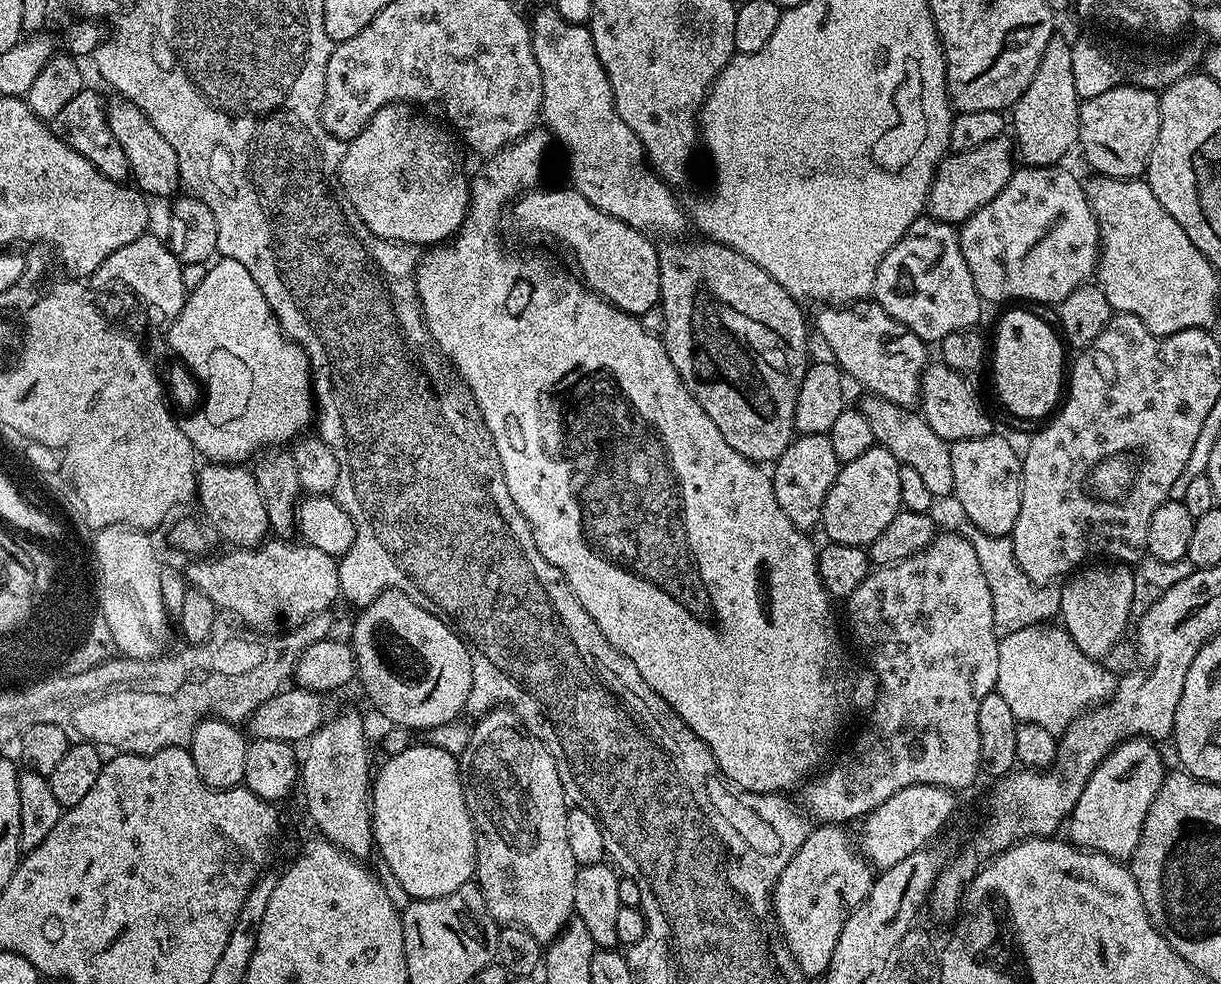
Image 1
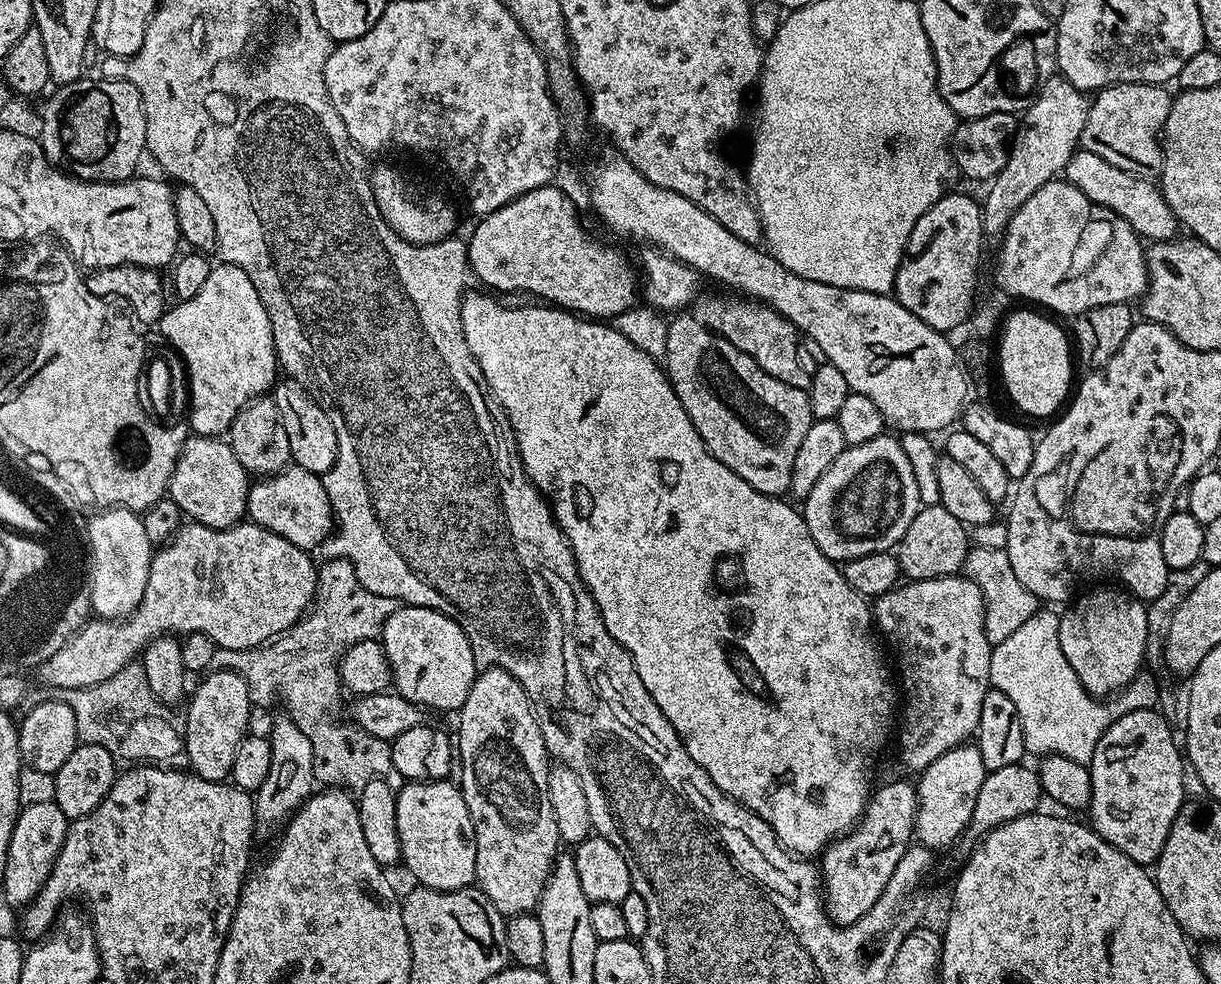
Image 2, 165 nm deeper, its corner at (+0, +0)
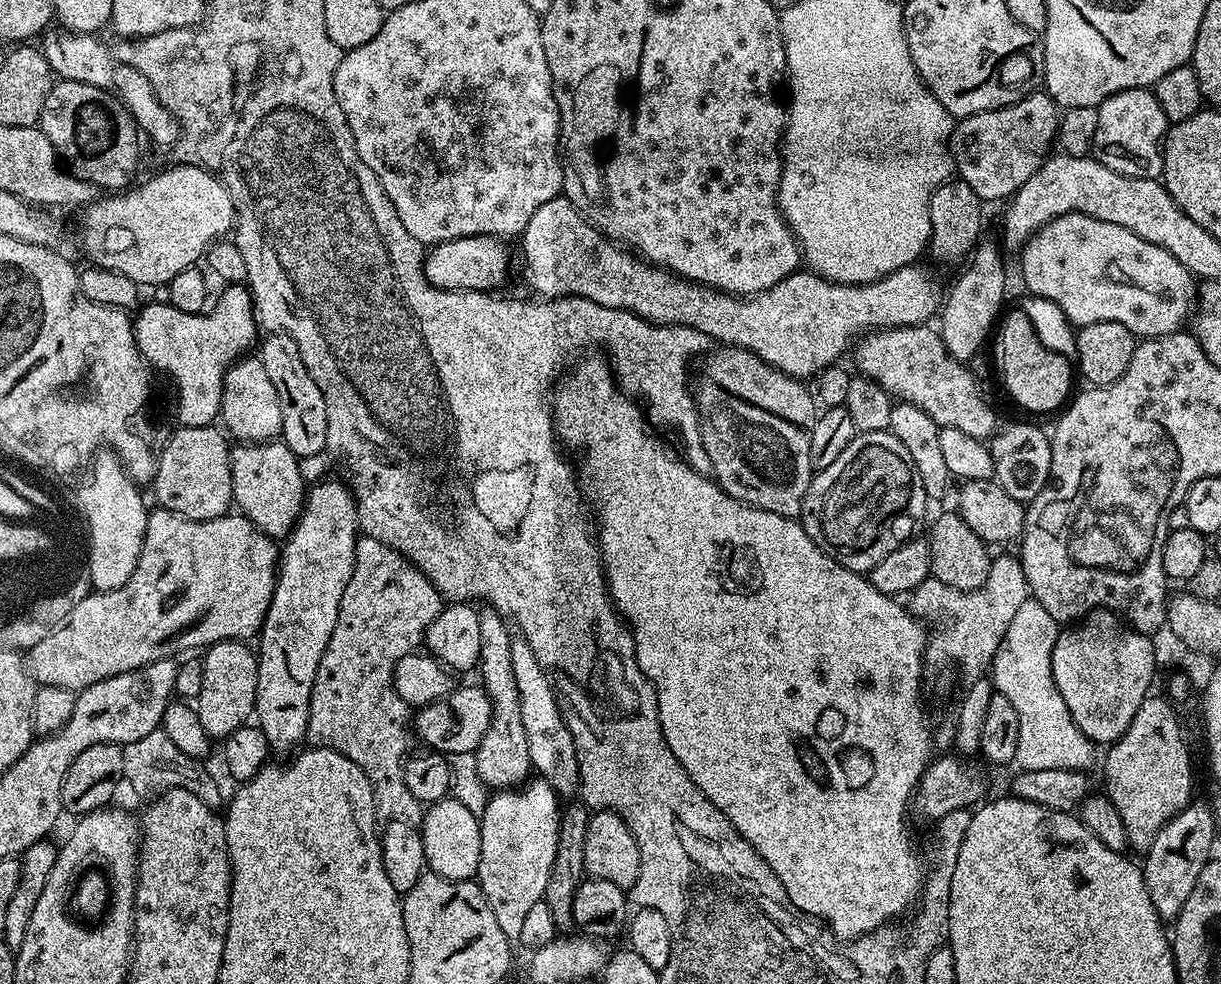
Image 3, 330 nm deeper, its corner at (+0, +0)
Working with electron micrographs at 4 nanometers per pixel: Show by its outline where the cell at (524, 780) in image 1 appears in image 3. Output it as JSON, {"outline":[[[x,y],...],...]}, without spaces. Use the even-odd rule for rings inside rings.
{"outline":[[[483,605],[478,614],[481,627],[478,672],[482,674],[482,687],[492,700],[492,720],[474,753],[476,759],[474,770],[485,787],[492,790],[511,789],[524,784],[532,772],[525,726],[522,724],[517,678],[510,657],[513,637],[508,632],[507,621],[491,605]]]}

